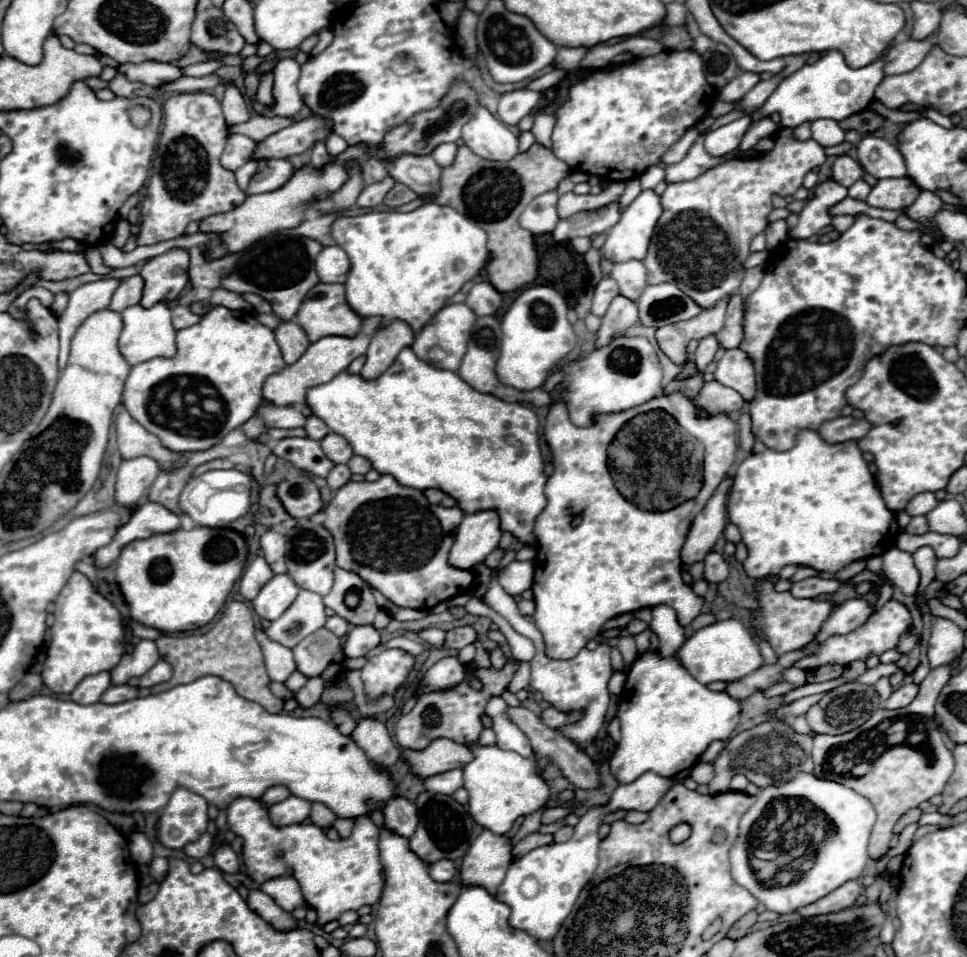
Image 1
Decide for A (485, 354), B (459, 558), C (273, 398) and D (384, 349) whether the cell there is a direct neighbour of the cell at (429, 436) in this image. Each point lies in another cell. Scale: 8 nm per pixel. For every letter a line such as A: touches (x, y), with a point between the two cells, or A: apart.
A: touches (482, 392)
B: touches (488, 509)
C: touches (321, 383)
D: touches (386, 368)

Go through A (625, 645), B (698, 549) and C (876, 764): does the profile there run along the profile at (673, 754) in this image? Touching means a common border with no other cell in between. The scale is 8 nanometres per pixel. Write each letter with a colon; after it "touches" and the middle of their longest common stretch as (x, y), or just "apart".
A: touches (636, 656)
B: apart
C: apart

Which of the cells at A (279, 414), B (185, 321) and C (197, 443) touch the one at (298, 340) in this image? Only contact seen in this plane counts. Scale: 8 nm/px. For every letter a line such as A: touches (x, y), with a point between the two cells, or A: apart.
A: apart
B: apart
C: touches (279, 348)

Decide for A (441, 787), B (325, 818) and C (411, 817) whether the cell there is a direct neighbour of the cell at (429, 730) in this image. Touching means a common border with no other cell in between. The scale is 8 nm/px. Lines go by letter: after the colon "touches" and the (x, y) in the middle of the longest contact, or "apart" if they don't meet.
A: apart
B: apart
C: apart

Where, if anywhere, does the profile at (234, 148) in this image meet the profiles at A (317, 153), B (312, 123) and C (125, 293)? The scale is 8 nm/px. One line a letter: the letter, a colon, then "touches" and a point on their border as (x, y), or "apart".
A: apart
B: touches (253, 151)
C: apart

